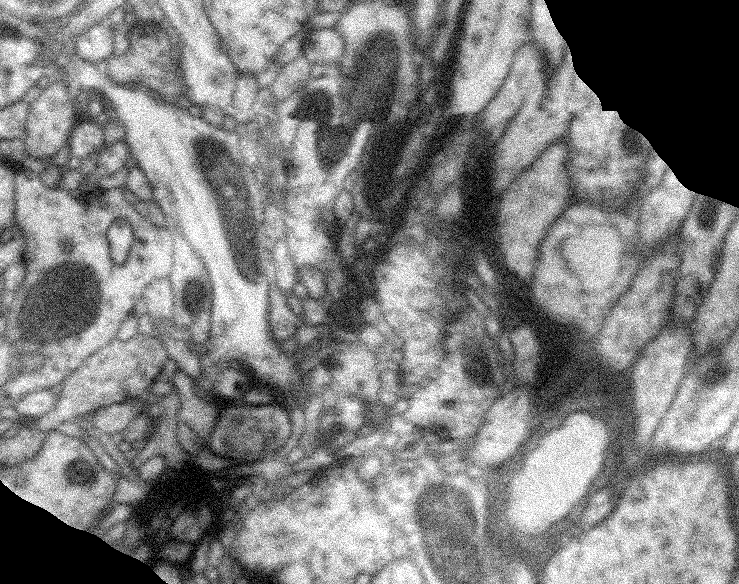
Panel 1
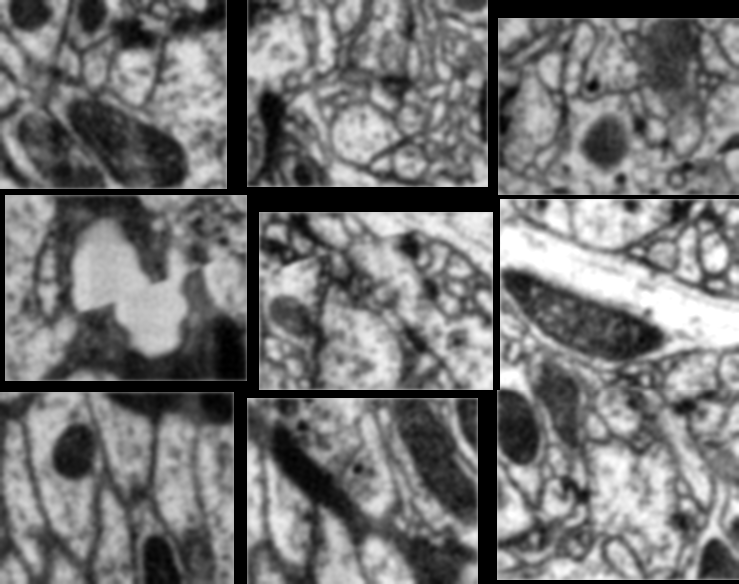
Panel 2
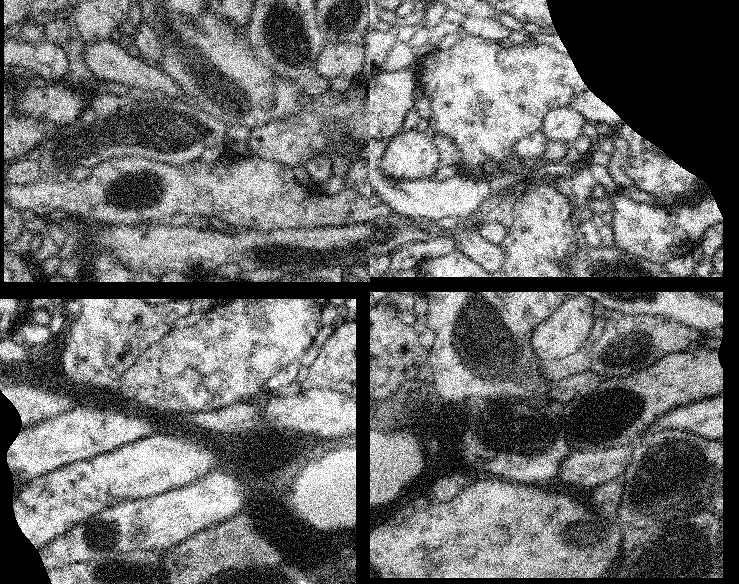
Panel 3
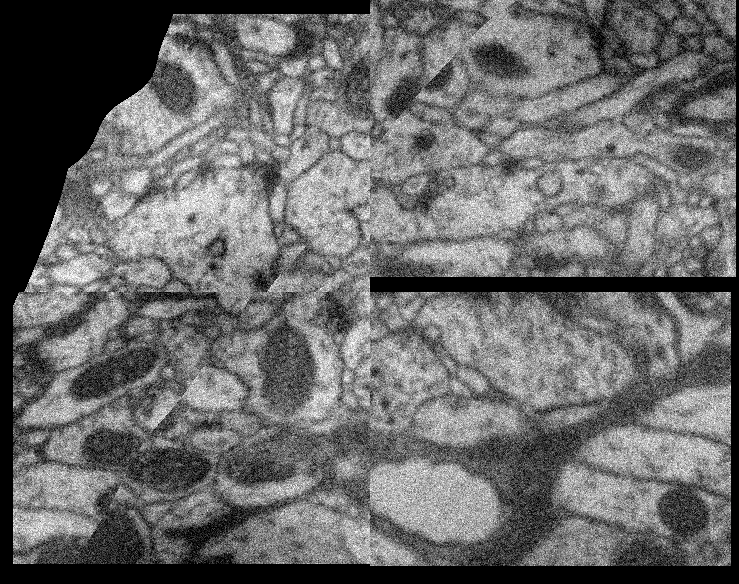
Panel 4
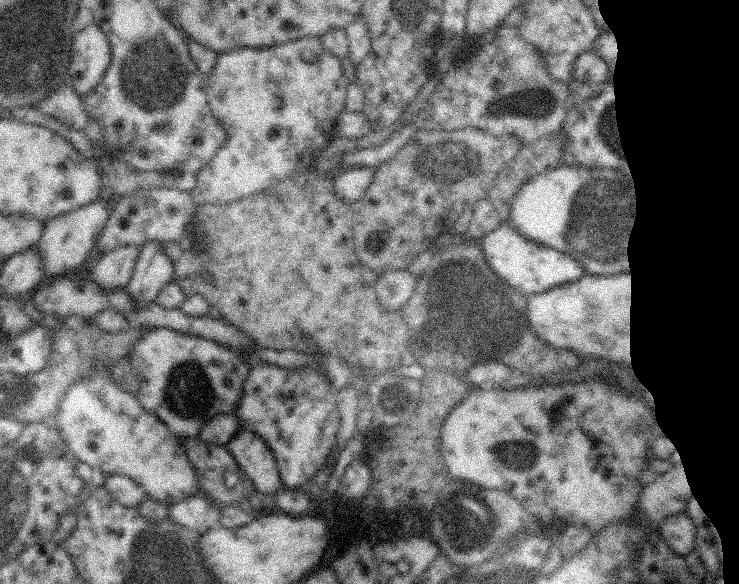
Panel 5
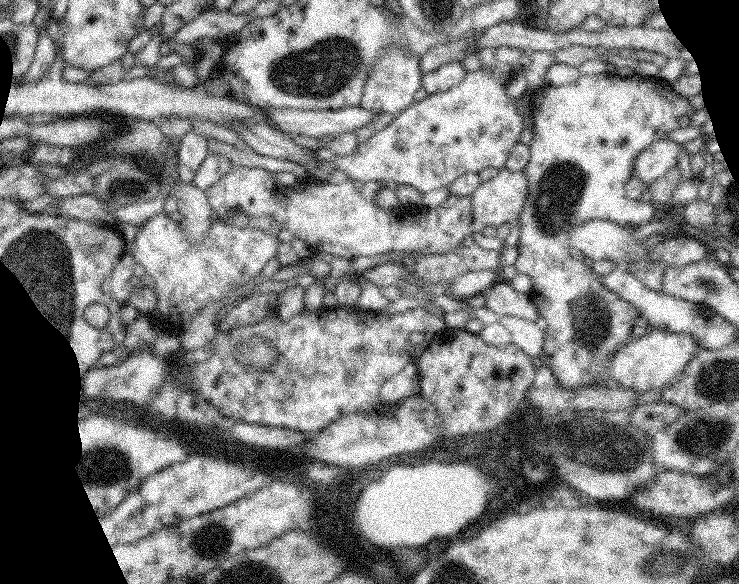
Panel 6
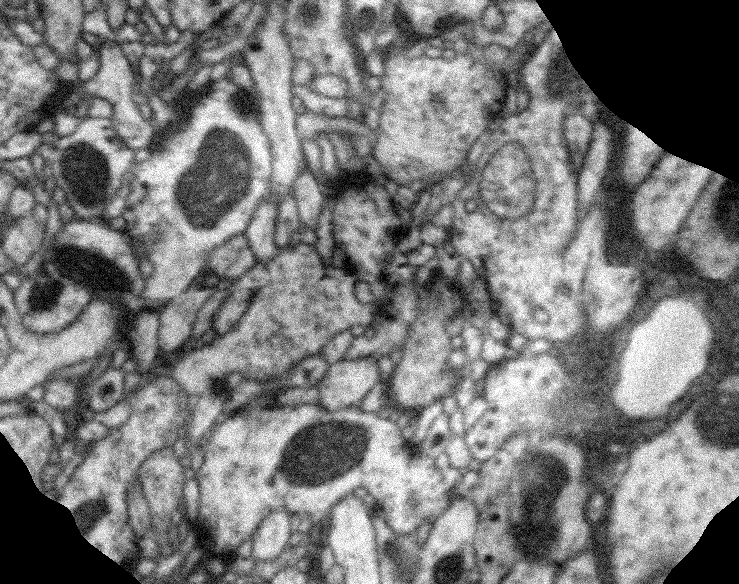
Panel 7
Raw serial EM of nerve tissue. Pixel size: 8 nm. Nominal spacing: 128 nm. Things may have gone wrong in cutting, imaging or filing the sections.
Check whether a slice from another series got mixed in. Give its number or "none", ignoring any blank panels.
5

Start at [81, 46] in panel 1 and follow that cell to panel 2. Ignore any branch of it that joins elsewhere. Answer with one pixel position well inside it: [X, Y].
[738, 372]

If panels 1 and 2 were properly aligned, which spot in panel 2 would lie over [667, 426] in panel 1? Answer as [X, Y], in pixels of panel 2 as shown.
[93, 374]

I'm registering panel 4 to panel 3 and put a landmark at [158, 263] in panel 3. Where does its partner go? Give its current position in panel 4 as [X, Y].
[589, 256]

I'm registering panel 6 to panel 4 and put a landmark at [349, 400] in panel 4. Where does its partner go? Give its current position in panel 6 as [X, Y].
[536, 384]

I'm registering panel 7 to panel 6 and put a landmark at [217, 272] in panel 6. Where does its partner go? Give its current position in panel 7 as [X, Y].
[430, 131]

